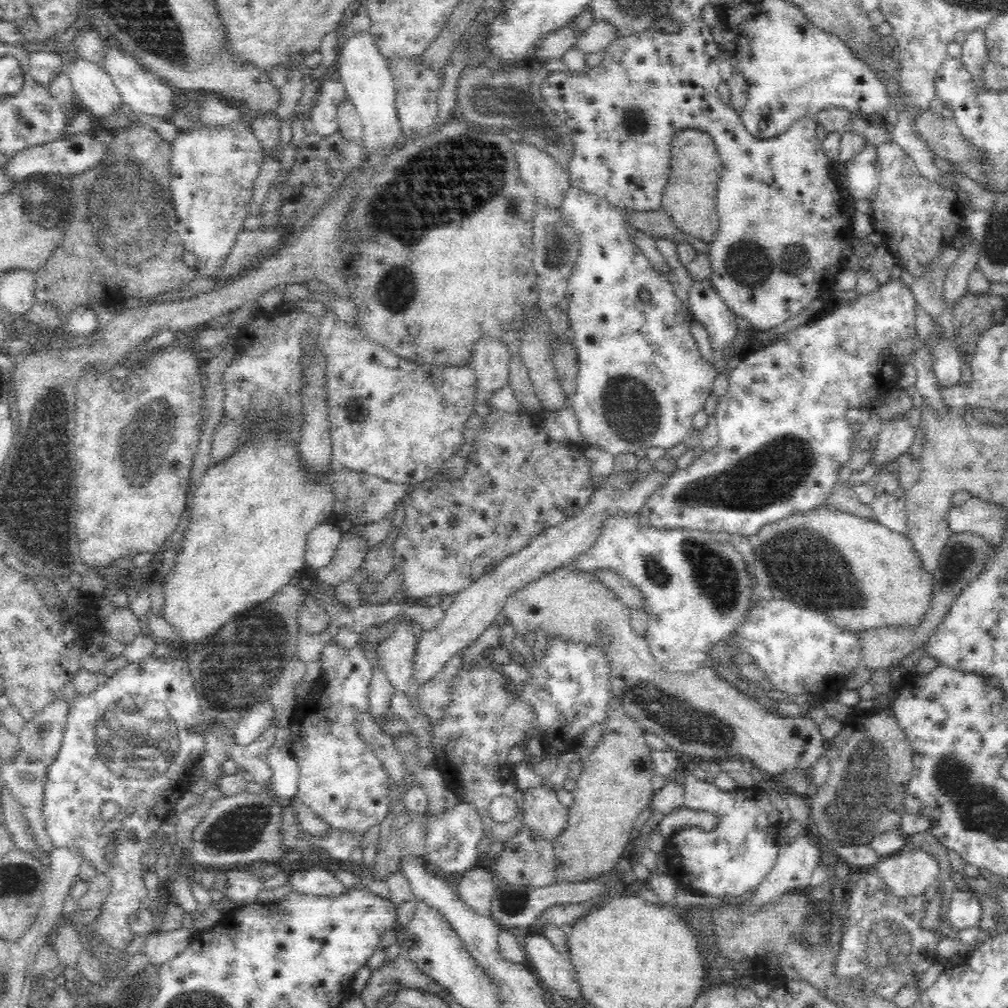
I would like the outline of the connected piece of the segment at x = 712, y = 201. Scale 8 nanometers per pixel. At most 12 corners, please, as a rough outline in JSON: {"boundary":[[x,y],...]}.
{"boundary":[[707,132],[671,136],[662,210],[707,243],[722,159]]}

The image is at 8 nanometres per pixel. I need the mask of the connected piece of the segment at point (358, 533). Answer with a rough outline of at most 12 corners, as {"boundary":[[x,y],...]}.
{"boundary":[[368,520],[341,529],[329,564],[319,569],[326,589],[353,578],[365,562]]}

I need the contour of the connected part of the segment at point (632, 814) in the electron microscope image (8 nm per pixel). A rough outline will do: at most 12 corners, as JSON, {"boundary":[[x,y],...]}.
{"boundary":[[612,699],[605,738],[581,759],[564,881],[614,867],[654,792],[654,750]]}

